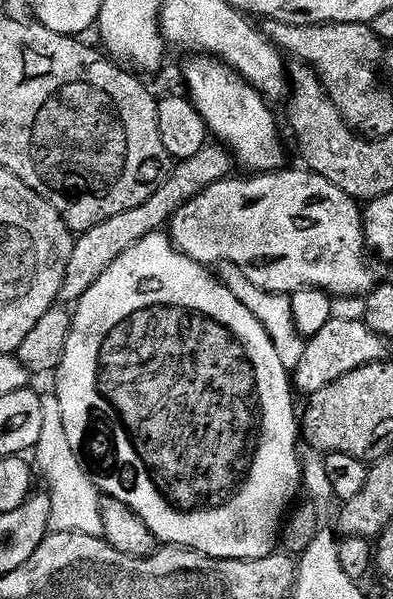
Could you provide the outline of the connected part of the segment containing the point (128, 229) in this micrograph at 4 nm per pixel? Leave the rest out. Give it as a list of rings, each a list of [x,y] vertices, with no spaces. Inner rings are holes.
[[[207,142],[200,153],[177,160],[171,166],[168,181],[164,181],[164,185],[160,185],[160,189],[156,189],[156,193],[152,193],[144,205],[136,205],[136,209],[128,209],[128,213],[116,213],[116,217],[108,217],[108,221],[81,232],[74,240],[72,257],[68,257],[68,269],[64,269],[64,283],[60,285],[59,300],[66,305],[77,304],[92,284],[106,272],[108,265],[120,257],[120,253],[132,249],[132,245],[136,245],[136,241],[146,235],[161,232],[180,207],[204,193],[213,183],[231,178],[233,171],[230,170],[235,170],[235,167],[235,160],[221,143]]]

